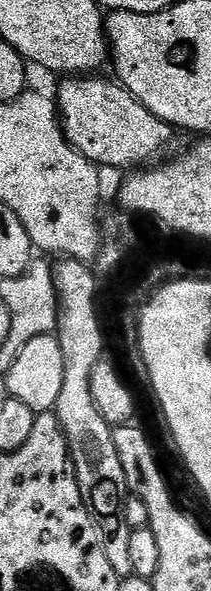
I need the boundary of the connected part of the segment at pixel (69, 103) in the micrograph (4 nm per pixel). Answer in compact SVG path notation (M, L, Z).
M67 77L60 82L63 84L59 87L59 95L57 94L57 110L59 113L59 122L63 128L63 136L71 142L71 147L74 151L79 151L88 161L103 169L106 169L106 167L131 167L127 169L139 169L144 165L150 164L147 163L150 159L157 158L170 145L171 134L173 134L171 124L162 123L153 113L149 113L149 109L145 109L145 105L138 103L118 82L112 81L110 78L108 78L109 80L99 78L103 77Z

